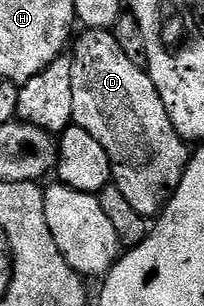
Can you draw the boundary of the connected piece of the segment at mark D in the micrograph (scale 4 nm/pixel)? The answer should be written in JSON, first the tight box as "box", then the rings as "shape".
{"box":[72,30,188,220],"shape":[[[113,30],[81,32],[83,35],[72,43],[72,113],[73,126],[84,129],[104,145],[104,153],[108,153],[110,162],[110,178],[113,186],[124,193],[125,199],[147,220],[153,220],[162,214],[166,202],[174,195],[186,172],[188,162],[187,140],[172,125],[172,117],[168,117],[168,109],[164,109],[164,101],[160,101],[160,93],[156,93],[156,85],[152,81],[149,70],[140,65],[132,65],[132,61],[116,45]]]}

